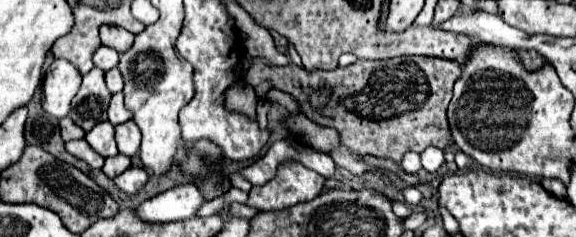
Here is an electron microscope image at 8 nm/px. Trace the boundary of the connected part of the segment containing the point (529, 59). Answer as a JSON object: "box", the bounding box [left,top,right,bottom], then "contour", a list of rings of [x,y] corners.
{"box":[517,50,545,70],"contour":[[[519,50],[517,52],[519,56],[521,56],[521,62],[527,66],[527,70],[535,70],[535,68],[539,68],[539,66],[543,66],[545,64],[545,60],[537,54],[537,52],[527,52],[527,50]]]}

